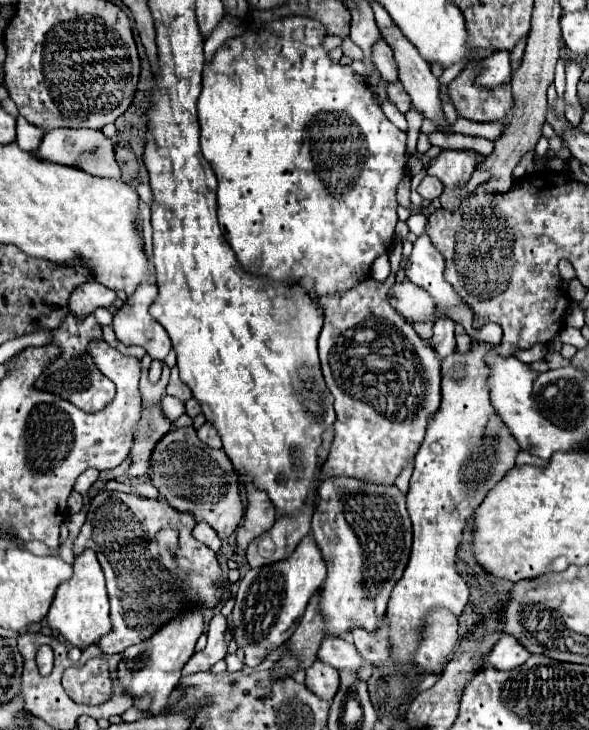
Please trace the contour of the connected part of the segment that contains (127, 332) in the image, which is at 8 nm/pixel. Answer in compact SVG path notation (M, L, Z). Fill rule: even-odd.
M141 283L139 289L127 299L127 305L115 313L113 331L123 345L139 345L151 355L151 359L163 361L167 357L167 353L171 351L171 341L169 341L167 331L149 315L149 307L155 301L155 297L157 297L157 285L155 283Z

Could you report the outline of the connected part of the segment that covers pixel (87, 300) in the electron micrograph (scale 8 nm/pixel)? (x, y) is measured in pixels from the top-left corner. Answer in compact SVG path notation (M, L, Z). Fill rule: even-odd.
M87 281L83 285L79 285L73 293L71 293L71 299L69 299L69 309L75 313L75 315L87 315L91 311L95 311L97 307L109 307L113 313L117 311L115 307L115 299L117 299L117 293L107 289L105 285L97 283L97 281Z

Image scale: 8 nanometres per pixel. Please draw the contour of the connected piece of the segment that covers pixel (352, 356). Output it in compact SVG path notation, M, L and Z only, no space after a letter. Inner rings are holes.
M395 240L388 252L391 273L385 281L377 281L373 277L365 279L357 287L335 295L335 297L319 297L321 307L325 309L325 325L319 335L319 359L327 389L335 397L335 413L337 421L333 425L335 439L331 443L331 451L321 471L327 477L353 477L363 479L365 483L393 485L393 481L401 475L405 465L415 457L425 429L427 419L431 419L441 405L441 363L435 355L435 349L419 339L413 325L403 319L387 299L389 287L396 282L396 272L402 261L402 244ZM369 319L375 321L375 333L369 341Z

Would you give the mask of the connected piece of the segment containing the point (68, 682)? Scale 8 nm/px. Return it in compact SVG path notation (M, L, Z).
M91 659L83 667L63 673L63 687L75 703L97 705L111 697L111 679L105 659Z

